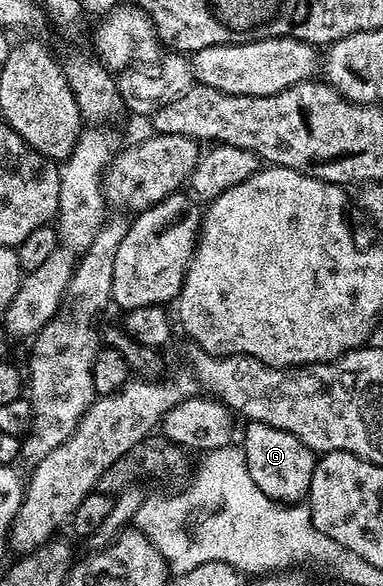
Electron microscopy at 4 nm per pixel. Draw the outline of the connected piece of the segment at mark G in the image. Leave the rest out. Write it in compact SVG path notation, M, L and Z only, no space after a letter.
M248 421L243 432L241 447L247 458L247 470L254 479L255 486L267 497L281 504L302 503L308 495L311 475L317 461L316 453L304 446L301 439L278 427L263 422Z

